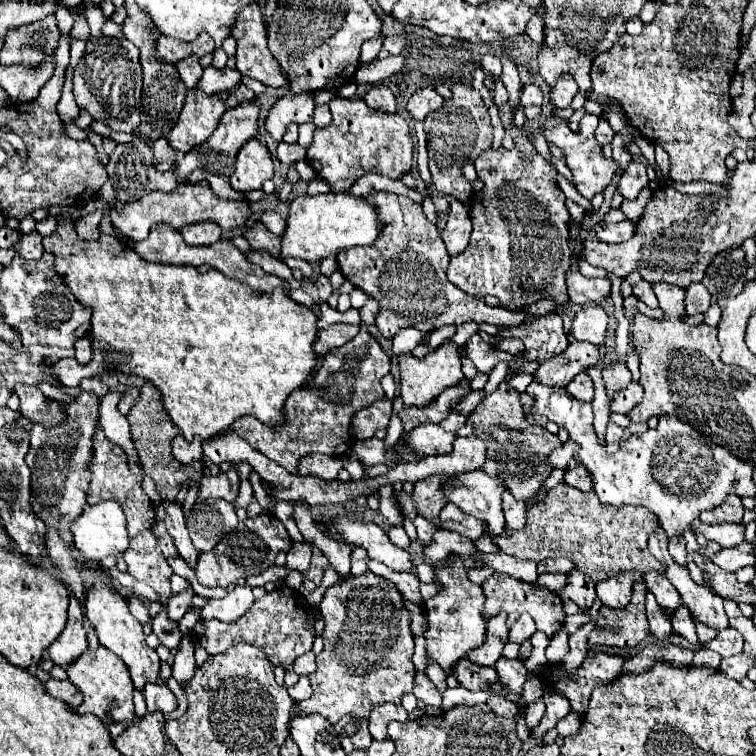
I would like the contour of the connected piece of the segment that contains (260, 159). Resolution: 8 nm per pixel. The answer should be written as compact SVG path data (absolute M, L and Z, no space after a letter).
M250 138L250 142L246 142L238 152L236 170L230 176L230 186L240 192L256 190L262 188L262 182L272 178L272 174L274 164L268 148L256 138Z

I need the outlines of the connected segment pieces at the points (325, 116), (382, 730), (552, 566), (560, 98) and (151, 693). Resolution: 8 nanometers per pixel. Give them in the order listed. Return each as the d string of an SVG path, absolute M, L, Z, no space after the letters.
M328 104L314 108L314 118L312 118L314 126L326 126L326 124L330 124L330 118L332 116L330 116L330 110L328 110Z
M384 702L384 704L374 706L372 712L370 712L370 718L368 718L372 738L374 738L374 740L386 740L386 738L388 738L386 726L388 726L388 722L392 722L392 720L402 720L402 722L406 722L406 720L408 720L406 710L404 710L402 706L394 706L394 704L390 704L390 702Z
M554 558L554 560L542 560L538 564L538 574L544 572L570 572L574 570L574 562L568 558Z
M562 74L562 78L558 78L556 84L552 86L550 102L556 108L568 108L576 92L578 92L578 84L574 82L574 78L570 78L570 74Z
M146 684L144 688L144 700L148 706L148 712L162 712L168 714L178 708L176 696L166 684Z

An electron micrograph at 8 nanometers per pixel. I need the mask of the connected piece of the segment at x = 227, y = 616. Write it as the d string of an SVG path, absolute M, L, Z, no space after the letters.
M248 584L246 586L236 586L224 598L220 598L220 600L208 600L208 604L200 610L200 616L204 620L216 618L216 620L222 620L222 622L234 622L252 604L254 604L252 588Z

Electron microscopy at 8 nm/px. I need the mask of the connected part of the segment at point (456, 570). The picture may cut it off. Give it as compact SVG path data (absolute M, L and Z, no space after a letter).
M454 558L448 568L434 568L436 578L442 584L442 590L424 602L424 610L430 622L430 628L426 630L426 654L434 662L442 666L444 672L450 672L452 666L472 648L482 646L486 636L486 620L482 620L482 602L484 592L482 586L476 586L466 576L466 566L460 558Z

